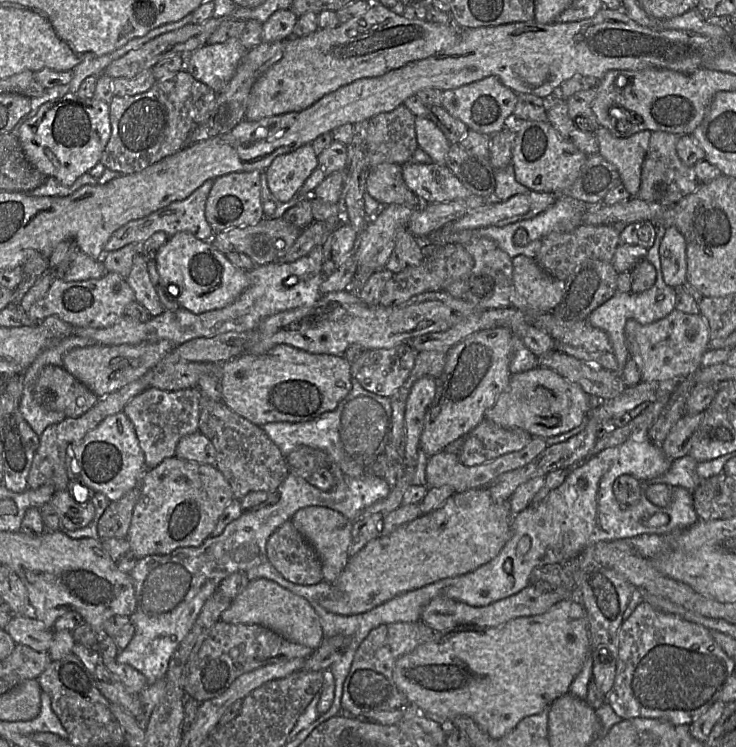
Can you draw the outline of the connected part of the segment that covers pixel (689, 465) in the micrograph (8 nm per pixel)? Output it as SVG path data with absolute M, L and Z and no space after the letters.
M689 454L672 461L670 469L663 475L643 482L643 487L647 485L664 483L668 486L681 486L693 492L700 484L702 479L698 476L696 468L698 462Z

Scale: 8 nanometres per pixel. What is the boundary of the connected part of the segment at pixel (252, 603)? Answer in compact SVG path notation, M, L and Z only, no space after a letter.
M264 578L251 580L238 594L219 620L226 623L259 624L291 642L317 649L323 640L319 617L311 604L279 584Z

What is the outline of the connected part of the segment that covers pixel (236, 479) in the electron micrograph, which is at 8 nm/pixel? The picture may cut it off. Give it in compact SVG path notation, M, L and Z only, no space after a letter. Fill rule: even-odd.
M201 396L198 432L206 436L216 451L215 467L229 483L233 497L240 500L255 491L275 492L289 473L285 456L261 429L233 413L223 402Z

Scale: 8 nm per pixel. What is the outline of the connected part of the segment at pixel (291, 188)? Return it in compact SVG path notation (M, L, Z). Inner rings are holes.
M310 144L277 156L263 171L275 203L286 203L296 197L316 166L317 155Z

